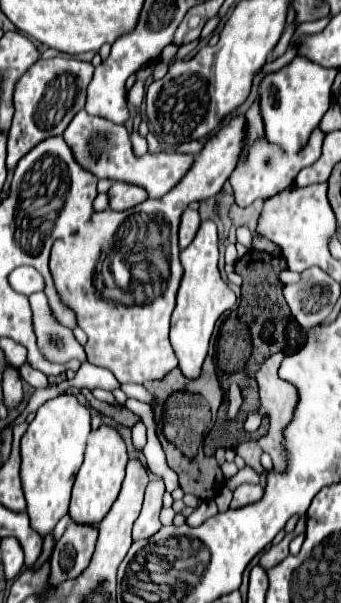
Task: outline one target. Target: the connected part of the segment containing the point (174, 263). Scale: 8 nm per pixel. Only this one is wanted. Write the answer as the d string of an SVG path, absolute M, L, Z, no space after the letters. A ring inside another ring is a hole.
M235 117L227 127L223 127L215 137L211 137L203 151L197 155L191 171L181 179L181 183L169 191L163 199L146 200L141 203L141 215L135 215L135 207L127 211L111 211L105 209L101 213L95 213L91 221L77 231L71 239L59 239L55 241L51 249L51 273L57 285L59 295L63 301L77 313L77 323L79 327L87 333L89 341L85 345L87 359L97 365L109 369L119 383L143 383L143 381L153 381L153 379L163 379L171 369L177 367L175 353L169 343L169 319L175 309L175 295L179 291L179 283L183 277L183 265L179 263L179 239L177 231L183 211L191 201L201 201L207 197L213 197L221 191L223 183L229 179L237 165L237 157L243 147L243 129L245 129L245 117ZM109 271L113 275L115 285L129 293L135 295L131 303L117 303L111 299L105 299L99 293L97 287L97 275Z

